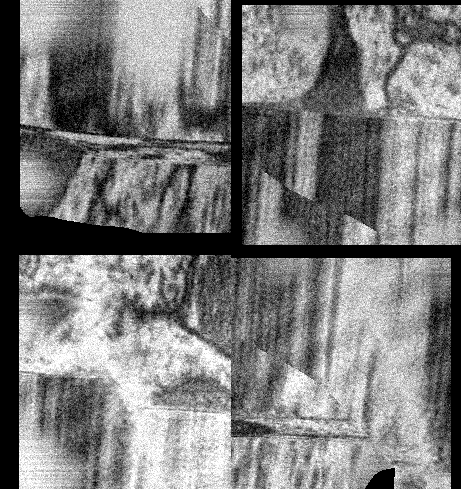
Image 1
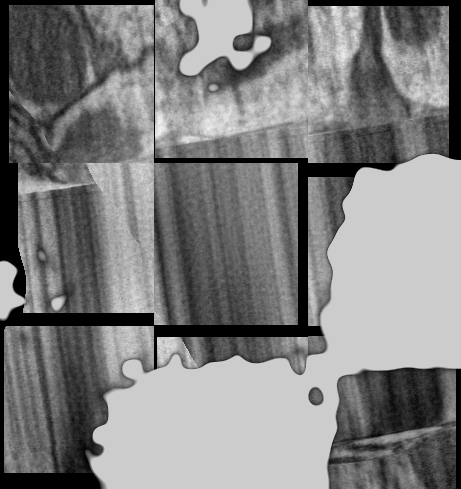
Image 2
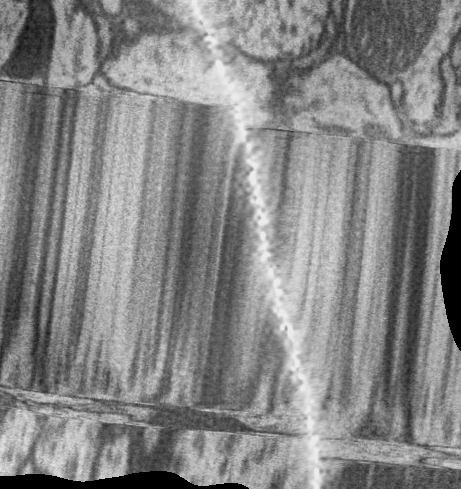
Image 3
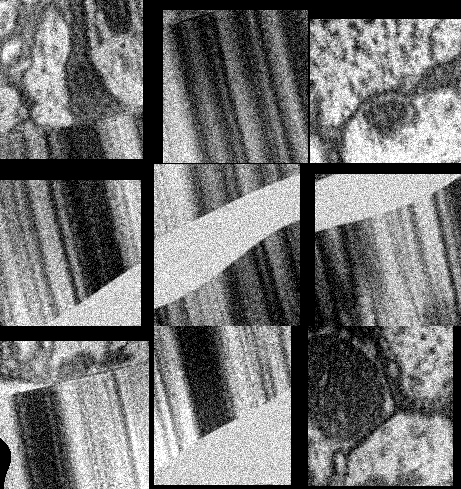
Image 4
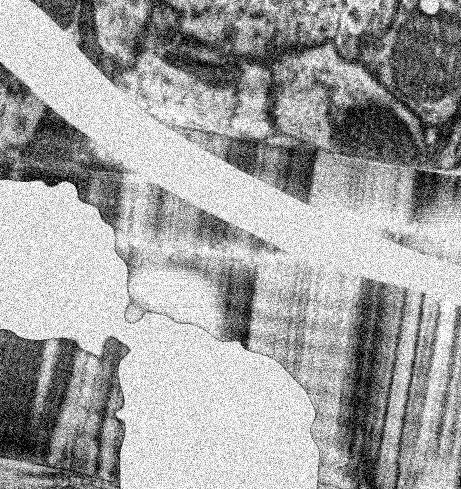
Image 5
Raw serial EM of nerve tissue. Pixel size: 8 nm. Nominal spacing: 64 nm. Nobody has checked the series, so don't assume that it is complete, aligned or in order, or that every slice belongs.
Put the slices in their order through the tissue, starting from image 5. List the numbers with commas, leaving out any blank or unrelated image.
5, 2, 1, 4, 3

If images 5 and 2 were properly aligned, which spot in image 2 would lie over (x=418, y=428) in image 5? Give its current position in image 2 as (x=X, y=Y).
(x=32, y=405)

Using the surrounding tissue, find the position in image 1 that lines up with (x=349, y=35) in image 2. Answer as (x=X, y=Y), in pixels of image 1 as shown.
(x=359, y=22)

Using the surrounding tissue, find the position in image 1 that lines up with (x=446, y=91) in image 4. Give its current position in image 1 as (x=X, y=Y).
(x=445, y=51)

